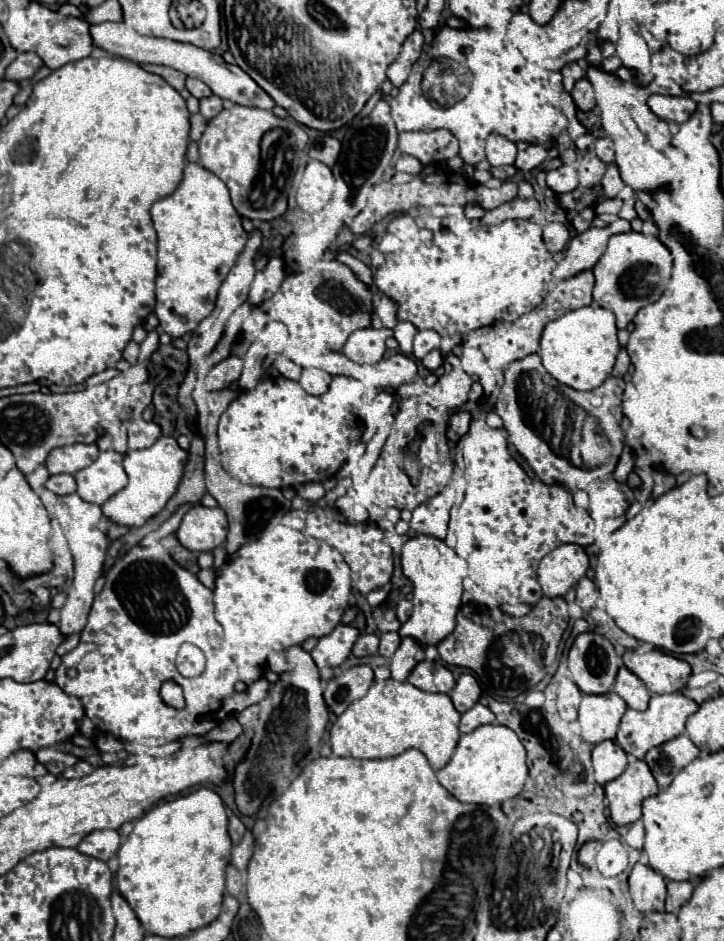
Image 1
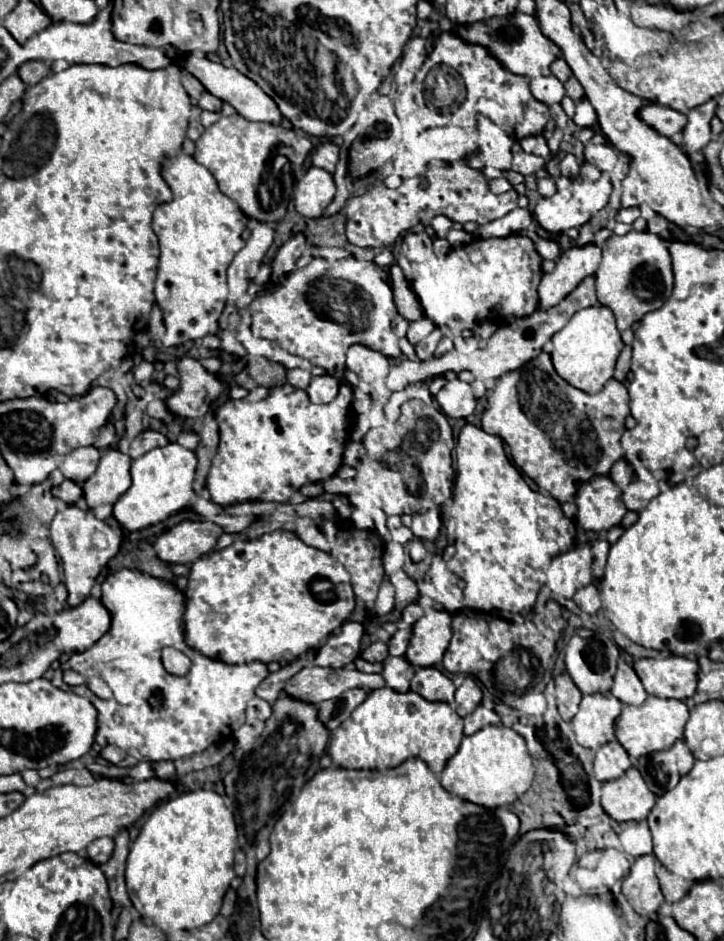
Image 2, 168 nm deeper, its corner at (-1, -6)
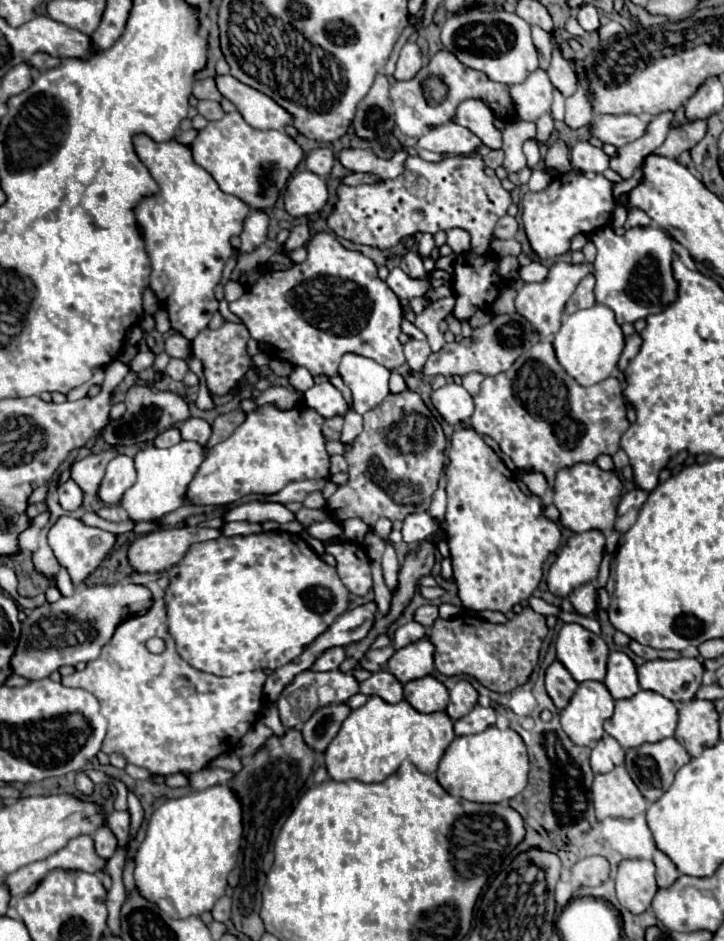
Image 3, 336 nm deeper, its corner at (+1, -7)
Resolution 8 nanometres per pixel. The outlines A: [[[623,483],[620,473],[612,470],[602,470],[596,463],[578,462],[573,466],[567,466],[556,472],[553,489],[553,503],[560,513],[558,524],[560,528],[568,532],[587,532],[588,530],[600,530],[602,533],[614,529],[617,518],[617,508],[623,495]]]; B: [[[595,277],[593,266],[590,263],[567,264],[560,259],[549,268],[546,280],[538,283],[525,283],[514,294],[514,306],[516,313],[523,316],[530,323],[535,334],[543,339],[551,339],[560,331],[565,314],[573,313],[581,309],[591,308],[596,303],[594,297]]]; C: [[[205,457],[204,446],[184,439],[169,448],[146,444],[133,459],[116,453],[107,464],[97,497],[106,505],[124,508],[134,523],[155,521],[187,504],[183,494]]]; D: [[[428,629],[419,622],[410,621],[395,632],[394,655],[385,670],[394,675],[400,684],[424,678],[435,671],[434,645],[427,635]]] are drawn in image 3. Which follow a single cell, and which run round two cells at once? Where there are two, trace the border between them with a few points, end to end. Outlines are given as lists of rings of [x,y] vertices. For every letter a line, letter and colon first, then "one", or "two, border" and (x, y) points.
A: one
B: two, border (592, 273), (588, 273), (577, 284), (564, 305), (565, 313)
C: two, border (133, 459), (136, 479), (122, 495), (118, 502), (119, 505)
D: two, border (427, 635), (411, 643), (395, 650)

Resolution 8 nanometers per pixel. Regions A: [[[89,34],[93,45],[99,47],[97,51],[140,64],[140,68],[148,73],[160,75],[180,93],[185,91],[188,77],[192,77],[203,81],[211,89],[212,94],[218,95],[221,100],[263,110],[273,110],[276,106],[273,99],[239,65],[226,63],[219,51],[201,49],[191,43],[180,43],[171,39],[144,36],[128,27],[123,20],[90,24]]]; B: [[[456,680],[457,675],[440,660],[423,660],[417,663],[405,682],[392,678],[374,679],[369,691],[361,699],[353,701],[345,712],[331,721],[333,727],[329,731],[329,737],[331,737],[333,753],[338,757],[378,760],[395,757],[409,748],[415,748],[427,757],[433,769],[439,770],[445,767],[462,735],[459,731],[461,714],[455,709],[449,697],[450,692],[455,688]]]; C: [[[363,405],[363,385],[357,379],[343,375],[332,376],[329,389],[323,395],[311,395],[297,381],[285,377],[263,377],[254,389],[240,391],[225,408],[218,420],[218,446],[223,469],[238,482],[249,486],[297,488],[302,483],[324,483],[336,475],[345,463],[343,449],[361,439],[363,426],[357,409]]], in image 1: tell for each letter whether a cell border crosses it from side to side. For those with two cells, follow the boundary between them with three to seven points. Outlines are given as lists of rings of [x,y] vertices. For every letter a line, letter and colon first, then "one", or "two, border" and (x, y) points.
A: two, border (140, 65), (143, 63), (154, 63), (170, 66), (180, 70), (187, 77)
B: two, border (406, 681), (428, 692), (448, 694)
C: one

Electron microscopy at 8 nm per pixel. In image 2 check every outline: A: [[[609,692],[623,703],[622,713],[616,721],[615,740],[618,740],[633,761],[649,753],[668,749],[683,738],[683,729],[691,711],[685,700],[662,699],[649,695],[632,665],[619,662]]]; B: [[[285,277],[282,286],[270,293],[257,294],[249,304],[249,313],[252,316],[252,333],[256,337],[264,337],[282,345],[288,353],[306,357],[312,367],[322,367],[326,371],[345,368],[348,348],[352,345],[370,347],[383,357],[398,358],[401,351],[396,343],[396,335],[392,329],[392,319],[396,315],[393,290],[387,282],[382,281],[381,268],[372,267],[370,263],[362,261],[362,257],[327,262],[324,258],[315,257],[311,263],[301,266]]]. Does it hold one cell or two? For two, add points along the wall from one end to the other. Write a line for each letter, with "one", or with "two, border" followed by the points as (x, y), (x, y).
A: two, border (649, 695), (641, 704), (626, 704), (623, 706)
B: one

